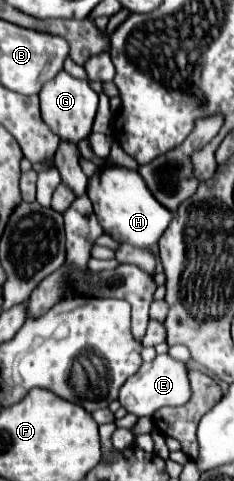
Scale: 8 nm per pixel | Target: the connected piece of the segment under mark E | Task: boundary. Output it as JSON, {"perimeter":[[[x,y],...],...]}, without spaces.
{"perimeter":[[[168,354],[156,356],[152,362],[142,364],[140,370],[130,376],[124,386],[120,388],[120,404],[126,408],[130,414],[136,416],[152,416],[158,408],[162,406],[182,406],[184,402],[190,400],[190,384],[188,384],[188,370],[182,362],[170,358]]]}

